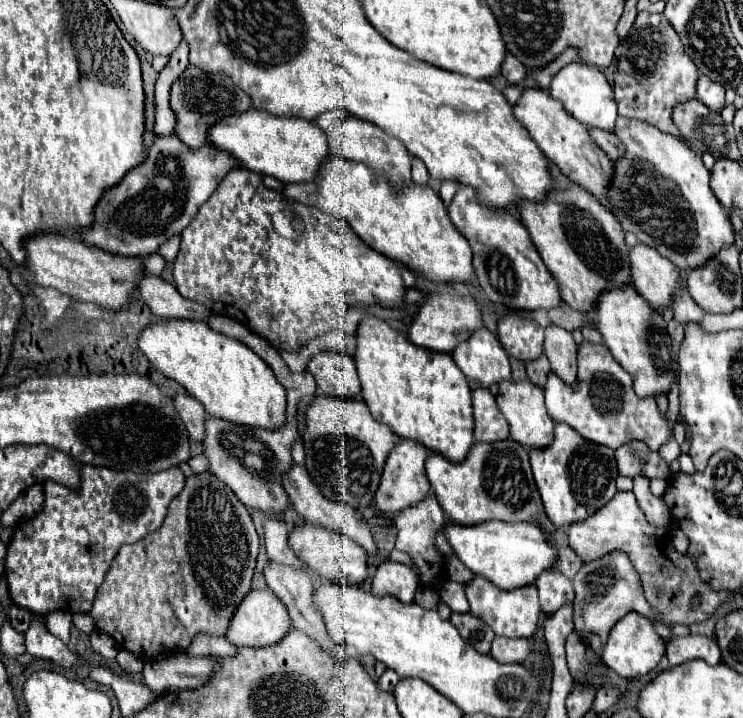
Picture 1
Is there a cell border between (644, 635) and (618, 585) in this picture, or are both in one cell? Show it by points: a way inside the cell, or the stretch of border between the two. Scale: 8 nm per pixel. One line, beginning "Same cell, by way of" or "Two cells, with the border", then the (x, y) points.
Two cells, with the border (601, 637), (605, 641), (610, 629), (626, 613), (637, 611), (640, 615), (647, 617), (653, 623), (655, 630), (665, 639)

